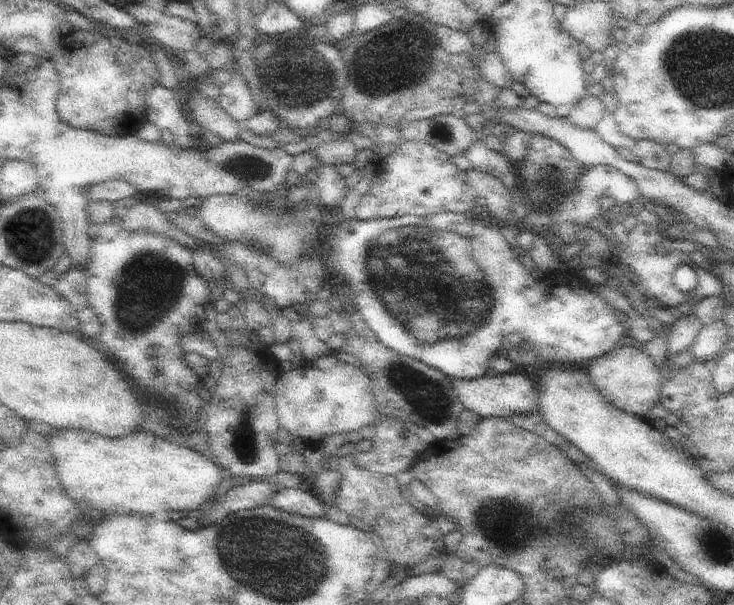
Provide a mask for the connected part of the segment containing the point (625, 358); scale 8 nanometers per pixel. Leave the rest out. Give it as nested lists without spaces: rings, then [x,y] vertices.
[[[619,344],[612,352],[596,358],[596,362],[586,370],[602,396],[620,410],[636,416],[649,418],[654,405],[661,402],[662,374],[655,354],[645,347]]]

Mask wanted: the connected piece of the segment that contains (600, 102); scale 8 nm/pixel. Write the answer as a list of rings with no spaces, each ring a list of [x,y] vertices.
[[[588,93],[566,118],[578,128],[594,131],[604,113],[610,108],[610,103],[611,101],[606,97],[597,97]]]

